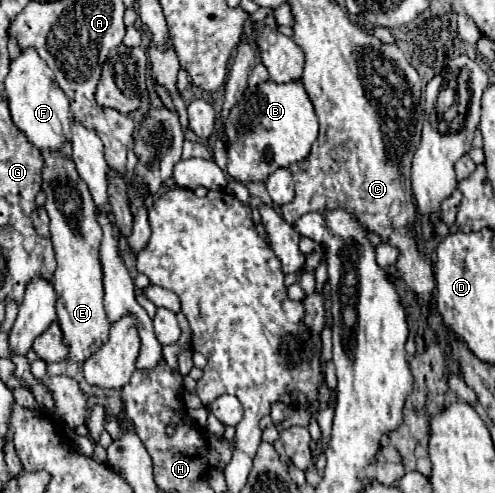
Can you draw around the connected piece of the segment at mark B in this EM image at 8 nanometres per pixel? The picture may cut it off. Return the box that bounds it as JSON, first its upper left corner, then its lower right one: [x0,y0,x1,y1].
[224,80,318,182]

